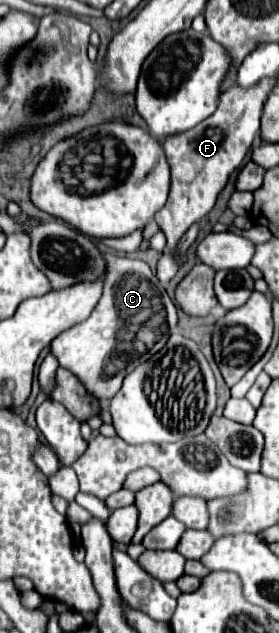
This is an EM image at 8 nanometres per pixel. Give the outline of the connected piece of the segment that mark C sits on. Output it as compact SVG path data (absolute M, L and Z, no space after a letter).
M102 249L102 253L106 255L108 269L98 305L86 321L60 333L50 343L50 351L58 357L60 367L72 371L92 395L110 401L124 377L158 353L166 345L170 333L164 309L166 297L162 297L160 281L150 267L140 259L120 257L112 249Z

